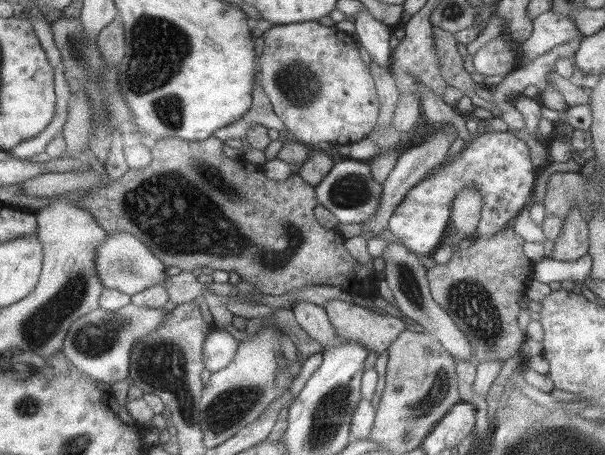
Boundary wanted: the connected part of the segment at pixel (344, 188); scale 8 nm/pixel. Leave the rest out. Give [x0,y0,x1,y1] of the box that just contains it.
[315,157,383,223]

